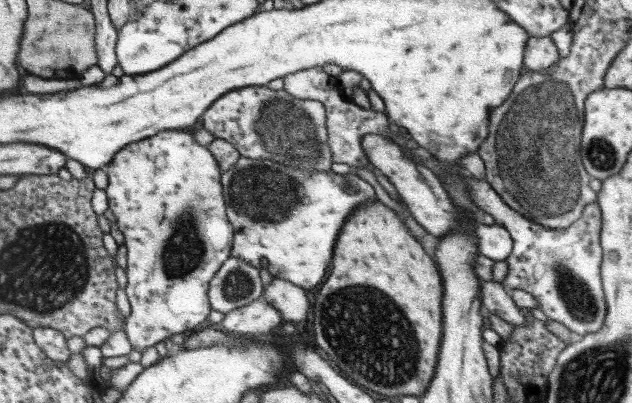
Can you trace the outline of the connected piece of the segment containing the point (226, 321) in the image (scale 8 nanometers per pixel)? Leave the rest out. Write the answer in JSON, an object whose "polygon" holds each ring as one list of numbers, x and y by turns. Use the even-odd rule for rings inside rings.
{"polygon":[[257,299,247,306,224,315,220,325,222,330,230,335,249,337,266,332,275,333,282,322,284,318,277,307,271,305,266,299]]}

